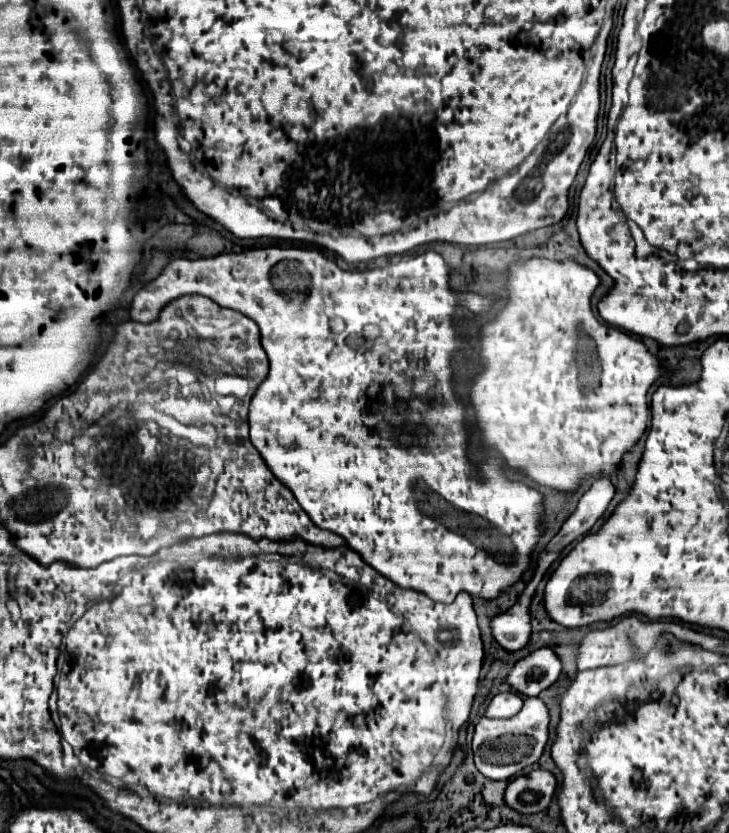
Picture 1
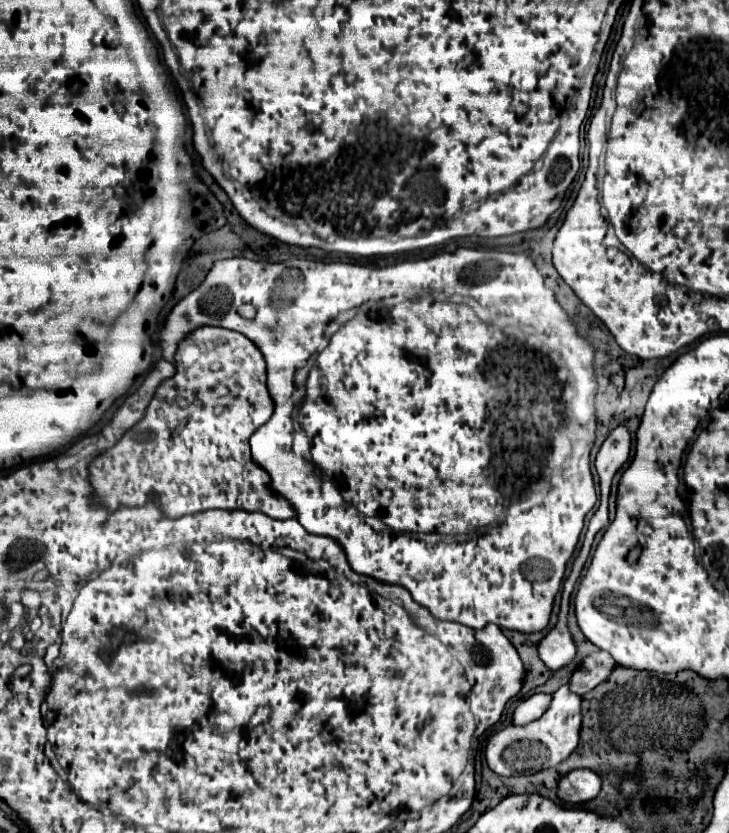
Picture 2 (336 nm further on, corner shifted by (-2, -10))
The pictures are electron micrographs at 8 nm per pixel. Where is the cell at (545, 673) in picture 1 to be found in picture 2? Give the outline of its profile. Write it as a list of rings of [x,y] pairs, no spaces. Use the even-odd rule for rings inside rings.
[[[602,650],[594,652],[572,674],[570,690],[574,694],[584,696],[588,690],[594,690],[600,682],[604,682],[608,678],[608,674],[612,674],[614,668],[616,668],[616,660],[608,652],[602,652]]]

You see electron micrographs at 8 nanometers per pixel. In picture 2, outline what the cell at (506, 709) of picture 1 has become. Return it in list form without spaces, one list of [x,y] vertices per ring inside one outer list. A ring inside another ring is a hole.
[[[532,694],[530,698],[522,700],[514,710],[514,724],[524,726],[528,722],[534,722],[544,714],[548,702],[552,702],[552,694]]]

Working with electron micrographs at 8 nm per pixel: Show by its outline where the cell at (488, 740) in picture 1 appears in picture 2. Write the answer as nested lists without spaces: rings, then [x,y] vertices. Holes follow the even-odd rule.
[[[566,684],[554,692],[554,700],[540,720],[530,722],[526,726],[514,726],[514,724],[506,726],[504,730],[488,738],[486,746],[488,766],[500,776],[512,776],[516,772],[528,774],[552,768],[562,760],[566,760],[578,746],[580,728],[582,728],[582,698],[578,694],[572,694]]]

